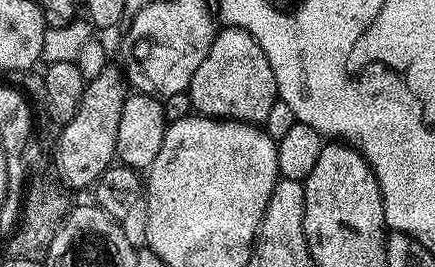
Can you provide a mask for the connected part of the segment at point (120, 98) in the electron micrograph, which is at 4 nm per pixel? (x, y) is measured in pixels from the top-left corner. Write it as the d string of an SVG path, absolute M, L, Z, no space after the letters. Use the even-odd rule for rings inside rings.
M109 67L93 81L84 86L82 103L70 119L59 130L60 138L56 141L56 169L59 180L69 190L95 186L100 177L113 164L116 157L118 122L122 120L124 101L130 96L126 78L119 68Z

